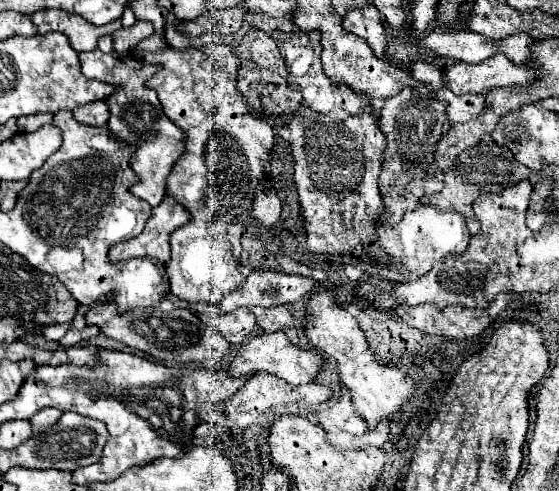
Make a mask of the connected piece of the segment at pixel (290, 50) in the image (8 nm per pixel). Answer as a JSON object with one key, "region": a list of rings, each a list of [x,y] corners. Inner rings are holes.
{"region":[[[295,30],[295,32],[289,32],[289,34],[275,32],[273,36],[277,40],[281,56],[285,58],[285,64],[289,66],[289,78],[287,78],[289,88],[299,90],[303,94],[303,100],[301,100],[303,106],[309,106],[315,112],[331,112],[333,106],[339,106],[349,114],[361,114],[361,112],[375,114],[367,96],[355,94],[355,92],[347,90],[345,86],[339,86],[339,88],[333,86],[329,82],[329,78],[321,72],[321,58],[319,58],[319,54],[321,54],[321,32],[319,30],[311,30],[311,32]]]}

